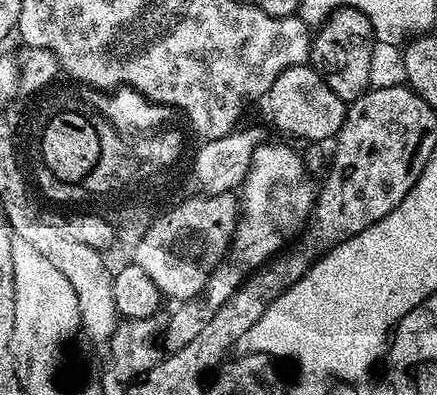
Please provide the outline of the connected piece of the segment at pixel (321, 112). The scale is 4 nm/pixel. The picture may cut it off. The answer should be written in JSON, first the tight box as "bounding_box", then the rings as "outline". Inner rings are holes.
{"bounding_box":[266,64,346,140],"outline":[[[308,64],[290,66],[274,78],[274,86],[270,86],[266,97],[268,116],[272,124],[280,132],[293,136],[296,140],[328,140],[340,133],[344,121],[346,102],[326,86],[316,69]]]}

